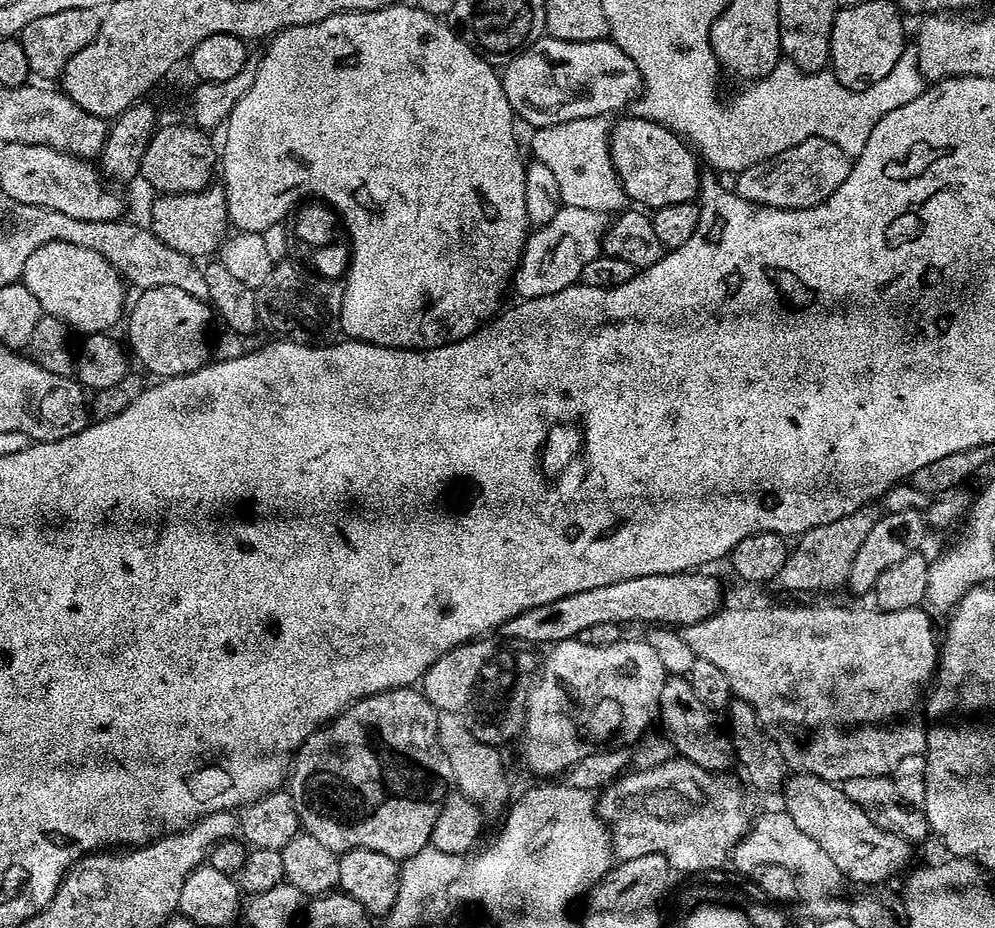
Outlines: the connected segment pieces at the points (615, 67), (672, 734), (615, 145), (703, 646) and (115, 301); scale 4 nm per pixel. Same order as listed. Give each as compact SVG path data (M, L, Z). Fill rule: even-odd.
M547 34L534 41L530 47L519 52L510 63L503 65L502 79L506 98L513 113L520 116L533 129L568 124L572 120L607 117L608 112L616 112L641 95L644 80L640 77L640 68L634 66L631 55L621 45L605 38L596 41L560 41Z
M669 675L665 679L662 686L662 692L660 694L660 710L658 713L659 723L664 723L663 731L666 733L667 739L670 741L673 749L683 759L694 762L698 766L702 766L706 770L711 772L723 773L728 770L728 767L734 764L734 753L732 748L732 742L729 739L729 733L716 721L717 713L713 709L708 708L703 704L701 699L694 694L694 691L690 688L690 682L687 678L682 676Z
M633 114L633 116L628 116L625 120L620 120L617 124L611 125L608 138L610 158L616 176L624 188L625 197L631 203L632 200L636 203L633 205L655 210L662 206L674 206L678 202L695 201L697 199L700 190L700 172L698 167L696 168L698 160L691 147L682 152L682 176L656 176L656 174L666 174L666 172L660 172L660 170L668 170L666 168L666 162L668 162L666 154L662 154L662 156L658 154L658 160L662 162L658 168L656 168L656 164L650 164L650 162L656 160L656 152L672 148L680 140L681 137L677 135L675 138L668 138L664 134L663 124L658 124L655 120L646 120L639 114Z
M800 604L797 608L728 608L729 606L721 607L719 612L716 612L710 618L706 618L700 622L693 624L685 624L682 628L682 635L684 637L684 644L690 646L690 650L695 652L697 657L702 659L709 659L718 666L729 679L729 686L731 691L735 693L739 699L744 700L750 706L754 706L754 710L758 714L758 718L764 723L764 728L774 738L774 742L778 742L778 750L782 750L784 755L785 765L789 769L795 770L800 774L807 774L809 776L817 776L823 780L830 780L833 782L843 782L846 778L866 778L867 776L887 776L894 770L894 766L898 766L898 762L902 762L902 758L906 758L910 754L921 754L928 746L928 733L925 725L920 725L920 720L916 717L916 707L920 704L920 684L924 684L933 679L934 673L938 667L938 632L932 629L932 620L923 611L923 607L917 606L914 608L907 608L906 610L890 610L884 612L881 608L869 606L869 608L843 608L840 604Z
M49 242L46 246L38 246L38 250L26 258L22 283L34 298L38 298L41 313L58 318L73 333L108 332L111 324L119 320L121 323L125 311L125 281L112 263L93 248L74 246L70 242Z

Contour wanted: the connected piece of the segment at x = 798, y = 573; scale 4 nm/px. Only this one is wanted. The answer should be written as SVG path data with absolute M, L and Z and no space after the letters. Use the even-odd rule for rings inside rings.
M869 502L834 522L826 522L800 533L791 545L785 564L772 577L771 587L776 587L780 592L832 592L839 584L841 587L848 579L850 562L854 560L858 546L862 546L862 541L866 534L870 534L874 522L880 520L882 512L876 506Z

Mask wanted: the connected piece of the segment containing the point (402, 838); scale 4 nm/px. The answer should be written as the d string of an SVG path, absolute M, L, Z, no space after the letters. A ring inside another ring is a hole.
M412 686L389 688L387 692L379 692L373 696L363 696L360 700L355 700L335 720L325 724L314 734L306 737L304 745L296 750L296 755L290 761L290 775L286 780L286 791L292 795L292 801L300 819L301 829L311 834L314 838L318 838L318 842L322 842L322 846L326 846L337 854L349 852L352 848L369 848L370 850L378 850L390 858L403 862L418 850L429 847L436 814L440 811L441 804L444 803L444 797L449 795L450 781L452 779L450 762L442 750L440 739L436 733L437 715L438 709L424 697L423 691L417 690Z

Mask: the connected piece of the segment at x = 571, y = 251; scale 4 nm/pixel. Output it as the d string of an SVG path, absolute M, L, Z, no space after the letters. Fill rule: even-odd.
M564 204L547 224L537 227L524 242L524 249L515 272L511 287L516 287L520 300L533 300L546 294L558 294L580 280L582 270L602 255L604 232L610 223L607 212L582 210L582 206Z

